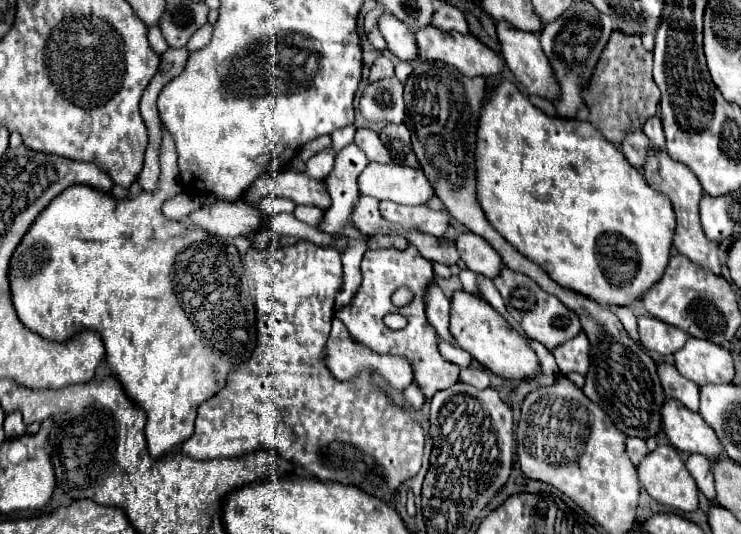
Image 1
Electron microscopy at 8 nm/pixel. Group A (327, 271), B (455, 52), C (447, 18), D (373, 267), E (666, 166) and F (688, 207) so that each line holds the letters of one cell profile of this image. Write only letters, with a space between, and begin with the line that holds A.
A
B
C
D
E F

